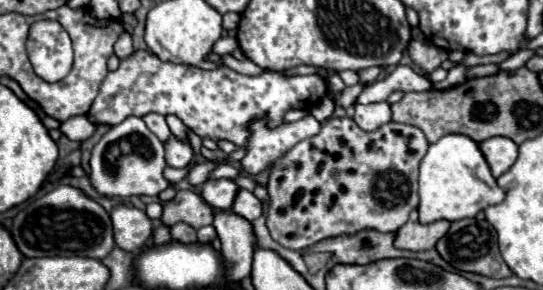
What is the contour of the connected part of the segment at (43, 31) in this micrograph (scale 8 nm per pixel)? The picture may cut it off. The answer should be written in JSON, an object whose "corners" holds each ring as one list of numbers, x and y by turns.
{"corners":[[56,21,32,23,26,51,36,75,44,81,60,81,72,69,72,41]]}

